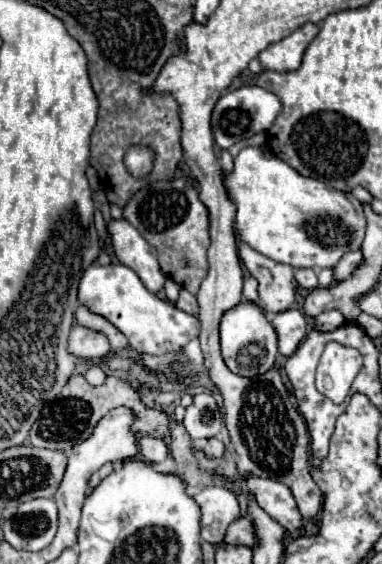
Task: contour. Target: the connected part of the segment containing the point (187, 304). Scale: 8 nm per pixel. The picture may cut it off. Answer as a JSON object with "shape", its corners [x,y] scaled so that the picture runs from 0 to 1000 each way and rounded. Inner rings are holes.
{"shape":[[[471,514],[471,525],[461,532],[461,543],[492,557],[518,557],[518,535],[513,535],[513,525],[497,521],[492,514]]]}

